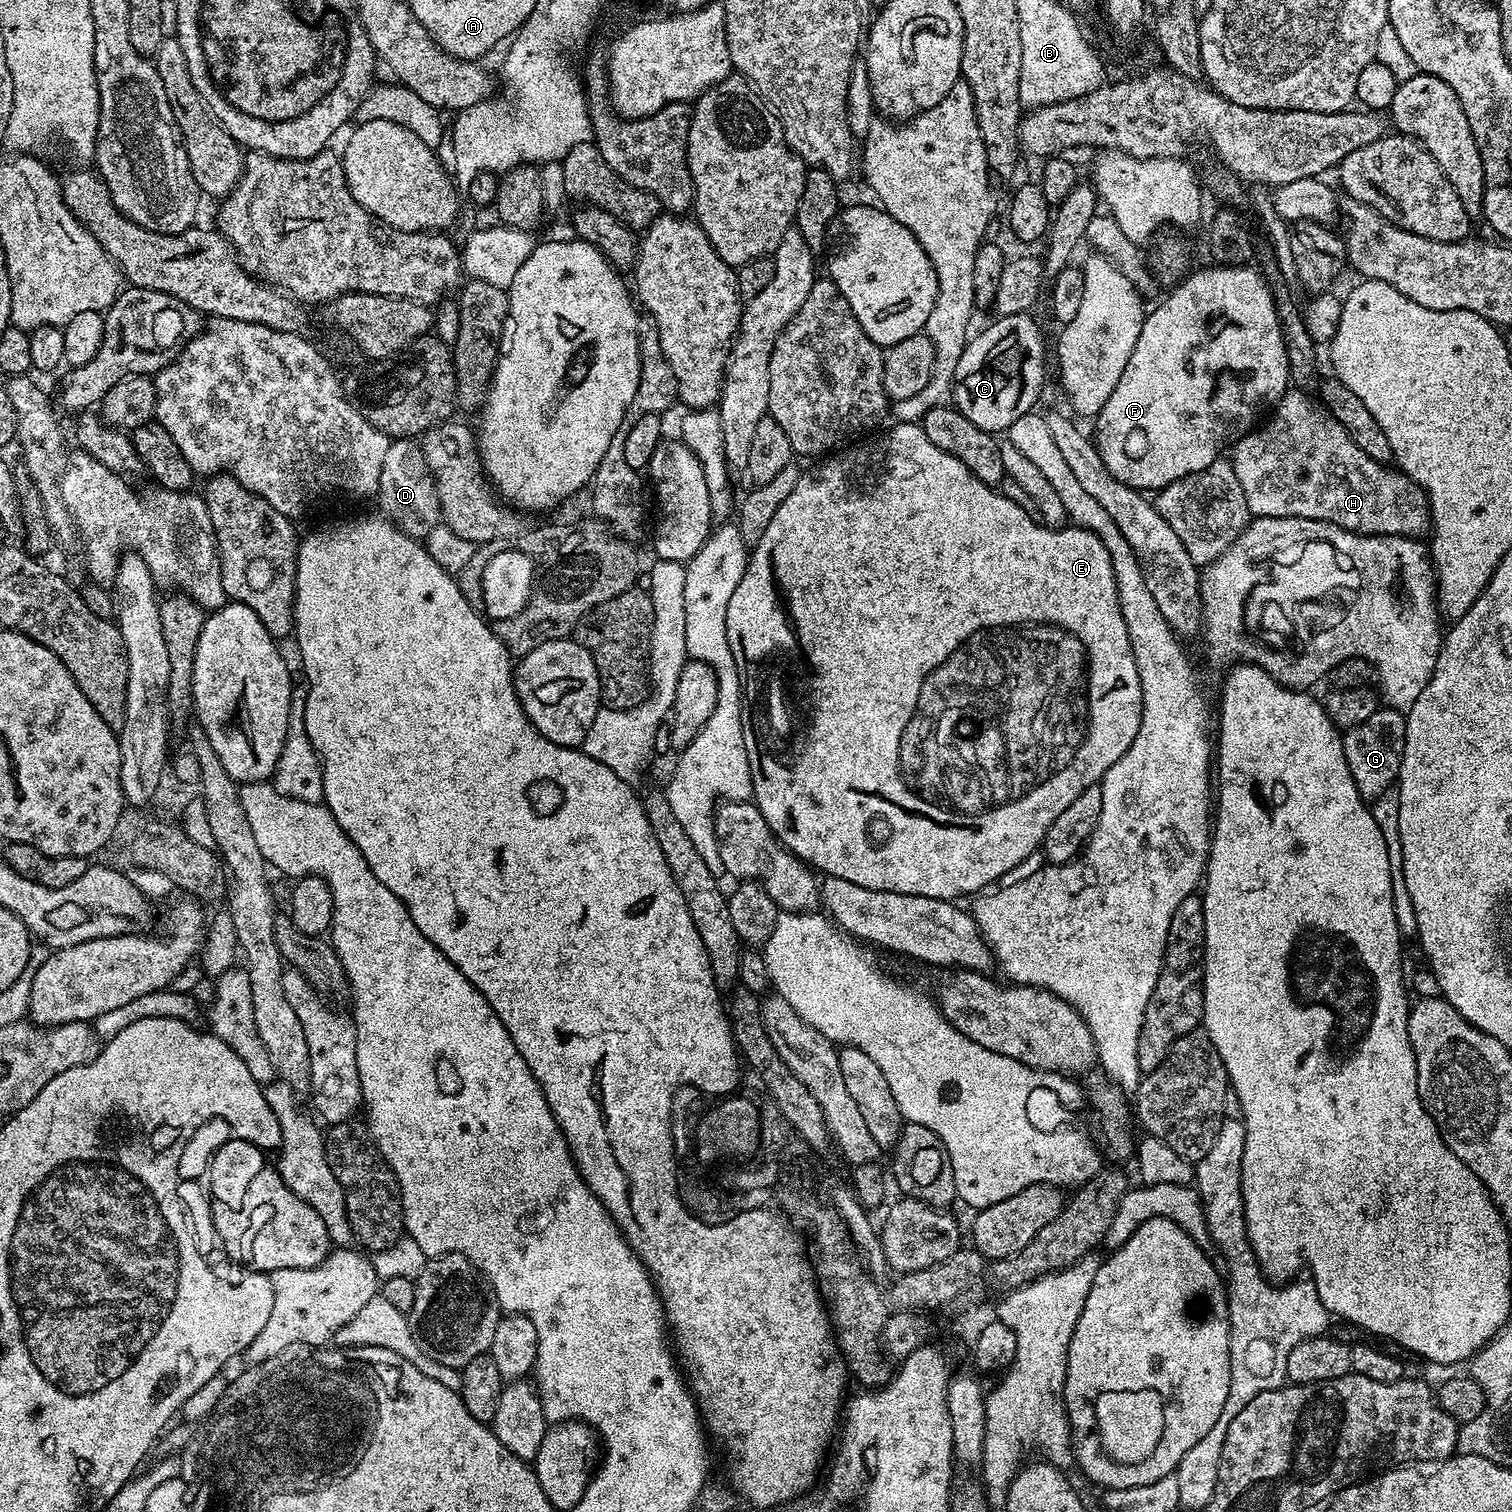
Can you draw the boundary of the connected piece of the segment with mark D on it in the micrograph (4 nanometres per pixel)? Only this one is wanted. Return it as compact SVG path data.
M396 438L391 441L382 462L380 479L379 511L395 522L397 526L418 541L423 541L442 522L440 499L432 477L426 474L424 452L421 445L412 438Z

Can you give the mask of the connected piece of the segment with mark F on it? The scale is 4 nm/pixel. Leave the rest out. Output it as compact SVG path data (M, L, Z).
M1222 264L1211 267L1200 268L1196 273L1193 271L1185 275L1184 279L1169 291L1173 292L1153 312L1151 309L1145 315L1142 330L1138 334L1138 342L1134 342L1134 351L1130 353L1130 362L1126 362L1126 370L1122 370L1122 378L1118 378L1118 386L1114 386L1114 394L1106 398L1106 406L1102 406L1102 410L1094 418L1094 424L1096 424L1094 441L1098 454L1101 455L1102 462L1106 464L1110 474L1128 487L1139 490L1148 490L1146 488L1159 490L1170 486L1170 482L1178 482L1178 478L1186 478L1198 470L1206 470L1210 462L1219 460L1225 455L1229 446L1235 445L1236 441L1247 432L1253 431L1265 409L1275 405L1290 387L1286 346L1282 338L1280 319L1276 313L1276 300L1272 297L1273 285L1268 283L1263 271L1256 269L1255 272L1252 266Z

